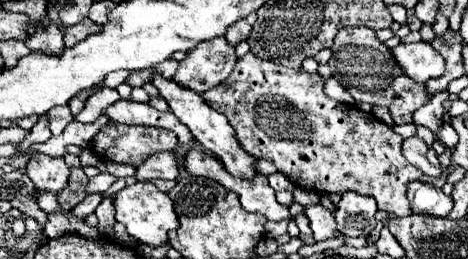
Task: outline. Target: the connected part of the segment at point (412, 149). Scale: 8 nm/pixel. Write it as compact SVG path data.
M412 136L412 138L406 138L404 140L404 156L410 164L414 164L418 170L422 170L424 174L430 174L430 176L440 176L442 170L440 168L434 168L428 160L426 160L426 152L428 152L428 144L424 140L420 140L418 136Z

